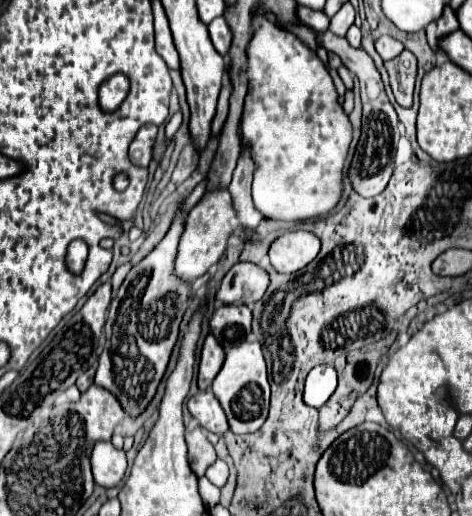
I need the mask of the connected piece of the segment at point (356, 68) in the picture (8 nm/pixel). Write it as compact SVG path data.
M329 30L325 34L317 34L317 42L323 44L327 50L335 52L343 64L359 78L361 84L361 102L363 102L363 128L361 128L361 140L357 144L351 168L349 168L349 176L353 182L353 190L365 198L377 196L381 190L385 190L391 172L393 172L393 158L395 158L395 148L397 148L397 140L399 140L399 120L397 120L397 112L391 106L387 94L385 94L385 86L381 80L381 74L377 72L371 56L361 50L361 48L353 48L347 38L339 38L335 34L331 34Z

